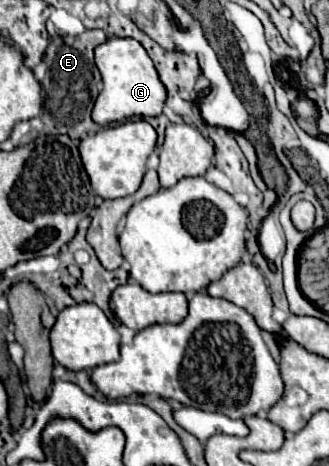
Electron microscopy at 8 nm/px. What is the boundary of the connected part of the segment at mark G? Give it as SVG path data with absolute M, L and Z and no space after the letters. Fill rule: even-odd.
M108 38L94 50L94 54L96 66L102 74L102 90L92 110L92 120L96 124L122 122L132 116L150 118L162 114L166 102L166 88L160 82L158 72L140 42L132 38Z

